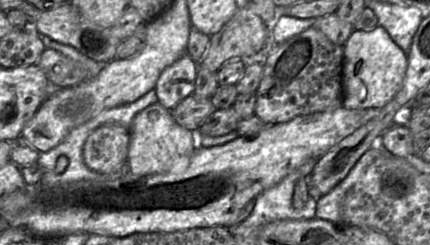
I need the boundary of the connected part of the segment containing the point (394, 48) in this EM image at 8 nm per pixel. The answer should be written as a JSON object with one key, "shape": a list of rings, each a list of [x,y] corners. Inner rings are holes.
{"shape":[[[382,26],[370,30],[354,29],[343,45],[343,106],[347,109],[370,109],[386,106],[402,88],[407,70],[407,53]]]}

